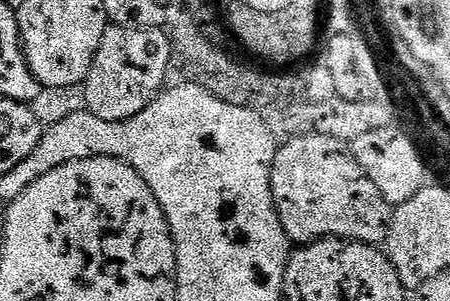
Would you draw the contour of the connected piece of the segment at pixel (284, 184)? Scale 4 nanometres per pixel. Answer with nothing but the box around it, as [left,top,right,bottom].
[271,136,393,245]

